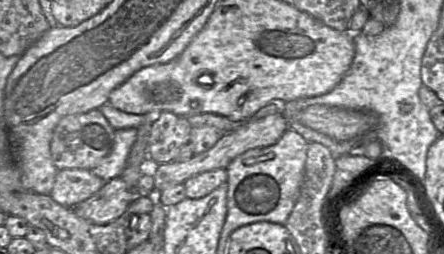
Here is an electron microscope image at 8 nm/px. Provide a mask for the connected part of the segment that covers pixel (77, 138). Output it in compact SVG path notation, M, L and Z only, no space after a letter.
M99 109L67 115L54 129L51 141L52 159L58 170L68 168L91 170L111 152L114 141L115 129Z

